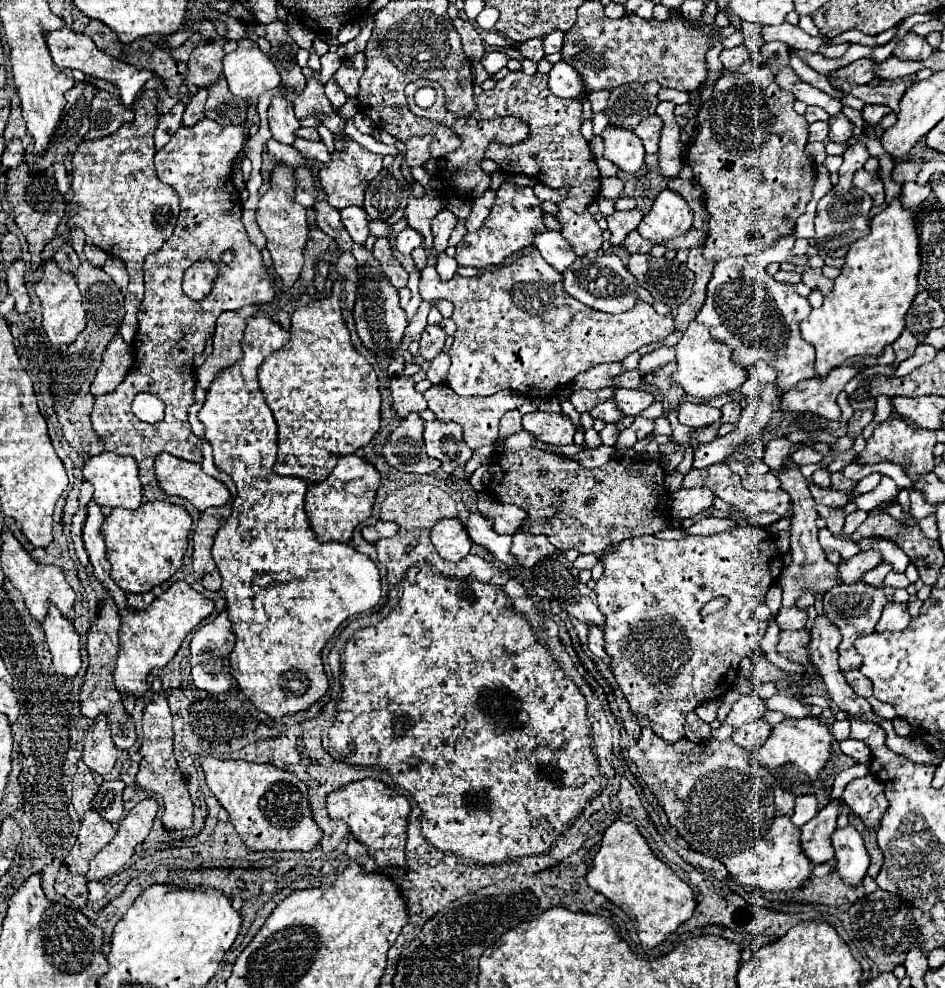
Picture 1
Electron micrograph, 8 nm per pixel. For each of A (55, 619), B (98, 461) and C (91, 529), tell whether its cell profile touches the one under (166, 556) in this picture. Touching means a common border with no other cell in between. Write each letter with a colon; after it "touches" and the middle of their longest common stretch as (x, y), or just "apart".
A: apart
B: touches (128, 508)
C: touches (106, 550)

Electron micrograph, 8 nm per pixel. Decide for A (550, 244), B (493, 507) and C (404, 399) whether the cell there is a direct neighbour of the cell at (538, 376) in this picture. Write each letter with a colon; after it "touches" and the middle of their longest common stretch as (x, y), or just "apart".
A: touches (547, 261)
B: apart
C: apart

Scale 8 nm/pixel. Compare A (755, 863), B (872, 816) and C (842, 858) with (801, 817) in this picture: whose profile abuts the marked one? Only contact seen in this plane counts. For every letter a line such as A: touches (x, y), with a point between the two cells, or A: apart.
A: touches (792, 814)
B: apart
C: apart

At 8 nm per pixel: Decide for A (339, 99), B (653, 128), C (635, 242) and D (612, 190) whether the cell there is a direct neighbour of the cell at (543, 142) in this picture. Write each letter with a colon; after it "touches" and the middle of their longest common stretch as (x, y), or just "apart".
A: apart
B: apart
C: apart
D: touches (600, 186)

